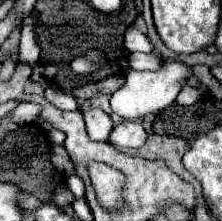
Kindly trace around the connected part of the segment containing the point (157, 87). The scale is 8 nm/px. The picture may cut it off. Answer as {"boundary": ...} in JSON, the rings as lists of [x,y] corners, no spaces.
{"boundary":[[[164,62],[164,66],[156,72],[128,70],[124,86],[110,96],[112,112],[116,112],[124,120],[138,120],[146,114],[156,114],[176,100],[176,96],[180,94],[190,76],[194,76],[194,68],[182,62]]]}

